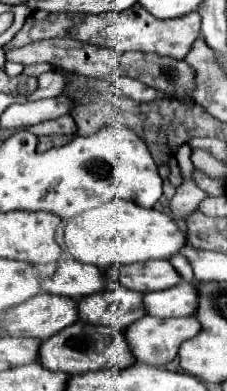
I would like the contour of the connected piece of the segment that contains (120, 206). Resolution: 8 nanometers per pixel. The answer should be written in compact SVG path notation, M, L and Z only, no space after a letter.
M111 200L99 208L77 214L65 220L63 240L67 252L83 262L99 268L109 268L115 264L133 264L147 260L165 260L177 254L183 246L185 236L177 228L171 214L157 212L153 208L141 208L129 200Z

